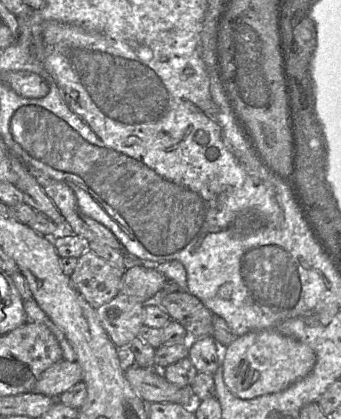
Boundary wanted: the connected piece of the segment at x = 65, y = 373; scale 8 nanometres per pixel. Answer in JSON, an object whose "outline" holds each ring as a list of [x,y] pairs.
{"outline":[[[62,359],[40,375],[31,392],[58,398],[81,381],[83,381],[83,372],[78,362]]]}

